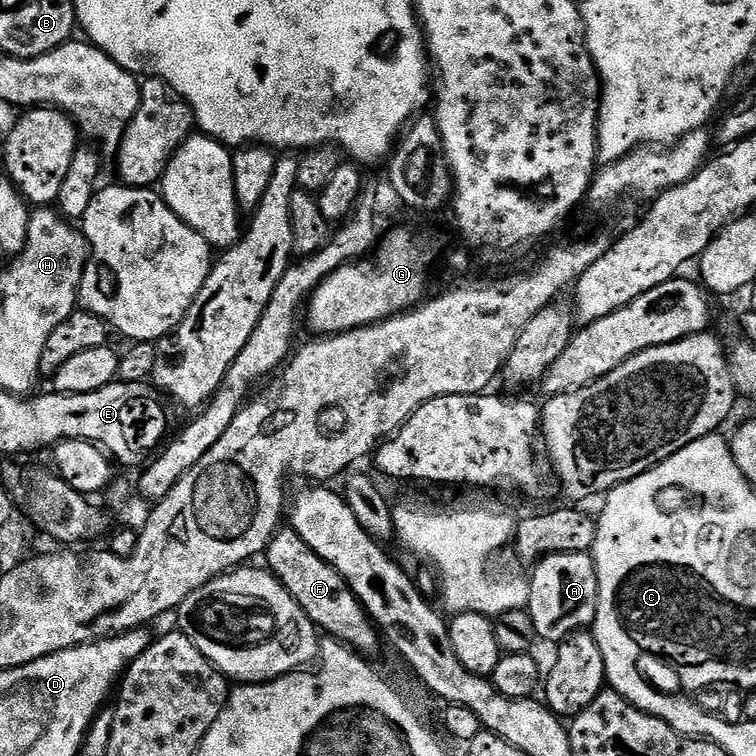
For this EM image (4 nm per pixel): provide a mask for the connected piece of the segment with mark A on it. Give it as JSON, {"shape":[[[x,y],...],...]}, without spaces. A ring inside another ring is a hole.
{"shape":[[[587,552],[550,554],[537,560],[527,577],[528,603],[526,611],[534,622],[541,641],[559,642],[575,632],[591,629],[598,610],[598,574],[596,564]]]}

